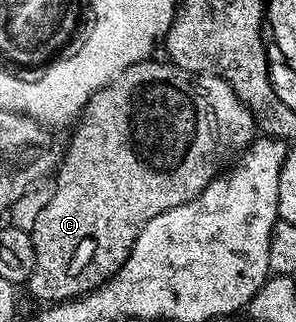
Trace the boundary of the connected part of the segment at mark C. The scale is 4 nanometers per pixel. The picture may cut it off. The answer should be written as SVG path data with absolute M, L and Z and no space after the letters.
M144 61L127 69L121 77L117 77L109 85L105 85L97 93L93 93L91 100L87 102L81 112L81 118L77 123L79 129L71 141L71 152L68 155L66 152L62 156L49 205L41 211L41 217L37 219L30 231L31 240L35 245L36 267L30 277L29 288L31 287L32 293L37 298L47 299L43 301L78 299L79 296L87 295L90 291L95 291L104 283L108 283L123 268L139 234L145 229L145 225L149 225L149 221L153 221L153 217L158 217L161 213L169 213L169 209L177 209L177 205L185 205L196 199L218 175L227 170L232 160L242 155L253 142L257 124L254 115L251 114L251 108L221 76L194 75L192 71L181 69L170 61L155 62Z

